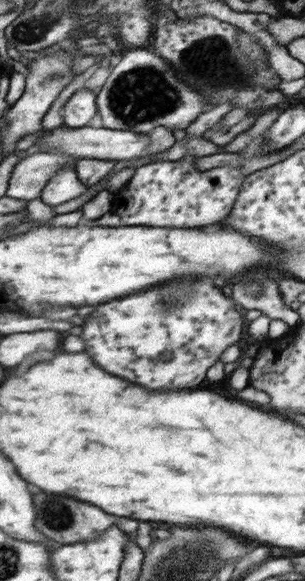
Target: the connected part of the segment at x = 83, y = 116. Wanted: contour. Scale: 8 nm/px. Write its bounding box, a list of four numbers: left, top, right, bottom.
[61,87,99,128]

